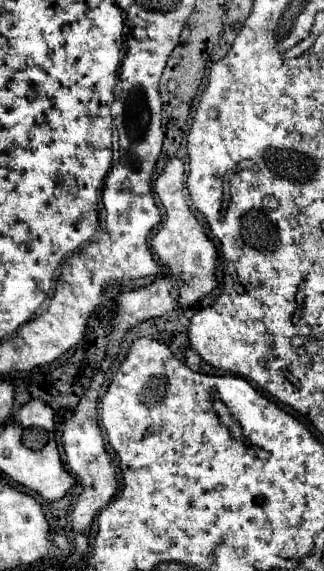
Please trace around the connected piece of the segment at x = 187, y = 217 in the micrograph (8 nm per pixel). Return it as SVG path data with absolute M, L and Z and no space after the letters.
M170 158L164 170L154 180L154 192L162 204L162 224L154 236L154 252L160 258L162 266L170 268L168 276L158 276L154 284L138 290L122 290L118 294L118 312L114 318L114 330L110 334L110 346L120 346L122 338L130 328L136 324L164 316L176 308L192 306L206 294L216 288L216 266L218 266L218 252L216 246L206 236L202 224L194 216L186 200L186 184L184 184L184 162L180 158Z

